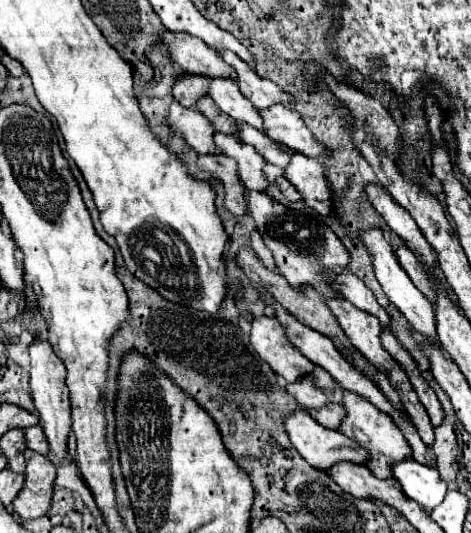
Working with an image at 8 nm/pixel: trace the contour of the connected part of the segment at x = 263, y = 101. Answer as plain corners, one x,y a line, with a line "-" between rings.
217,50
217,52
229,66
233,66
233,70
237,72
237,86
241,94
253,102
253,106
263,110
273,104
291,104
289,94
285,94
277,84
259,78
247,62
237,58
237,54
229,50

